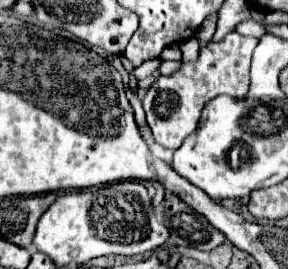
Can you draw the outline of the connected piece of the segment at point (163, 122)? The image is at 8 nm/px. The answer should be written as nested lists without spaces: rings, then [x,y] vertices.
[[[232,31],[218,43],[200,45],[198,57],[194,61],[184,61],[176,73],[168,77],[160,75],[142,99],[146,121],[152,129],[154,141],[166,149],[176,151],[182,145],[182,141],[196,129],[200,121],[200,111],[210,99],[218,95],[230,95],[238,99],[246,97],[250,87],[250,61],[256,45],[258,39],[242,37],[236,31]]]

